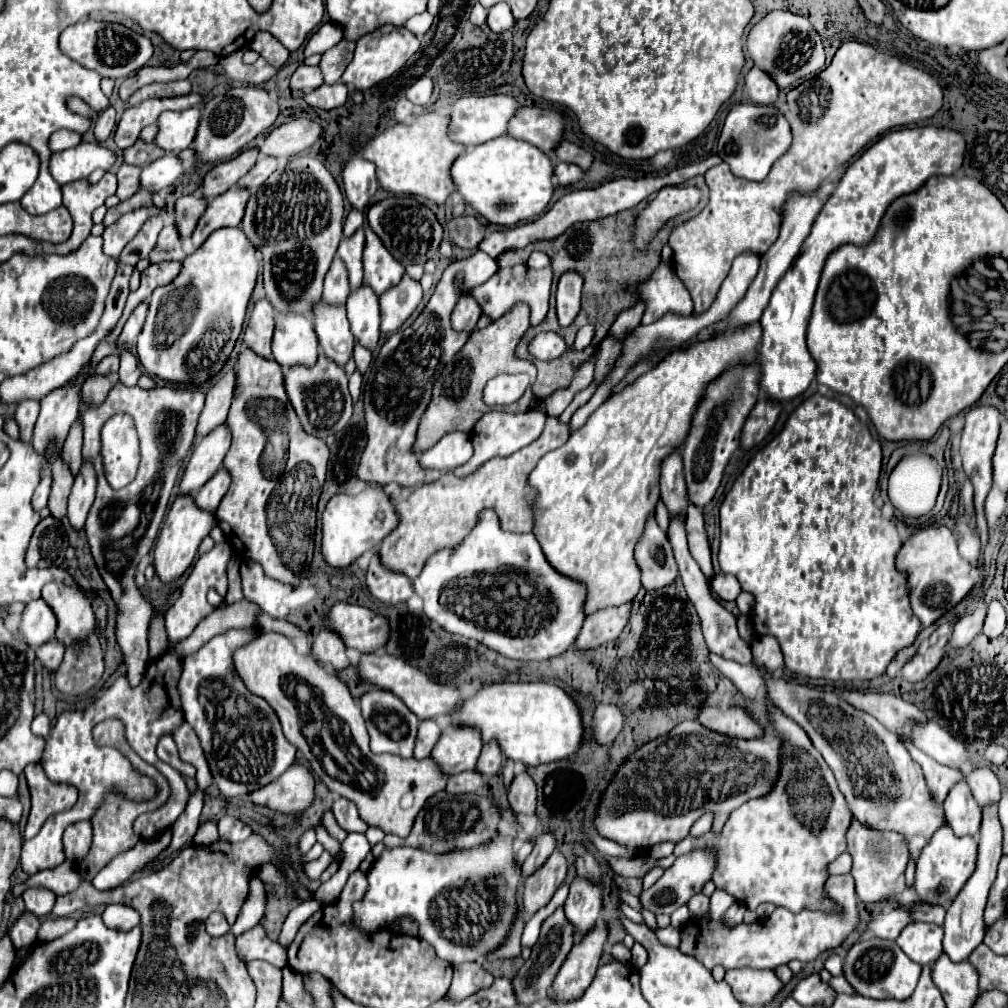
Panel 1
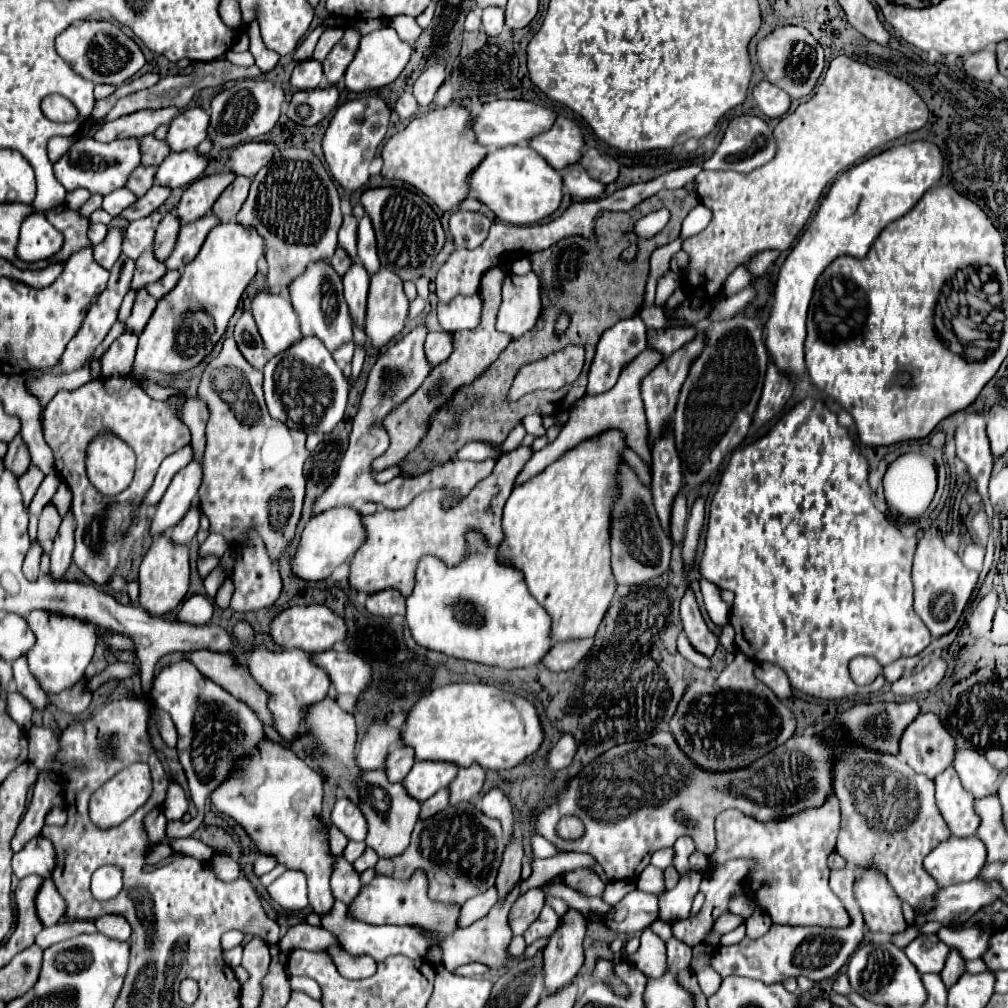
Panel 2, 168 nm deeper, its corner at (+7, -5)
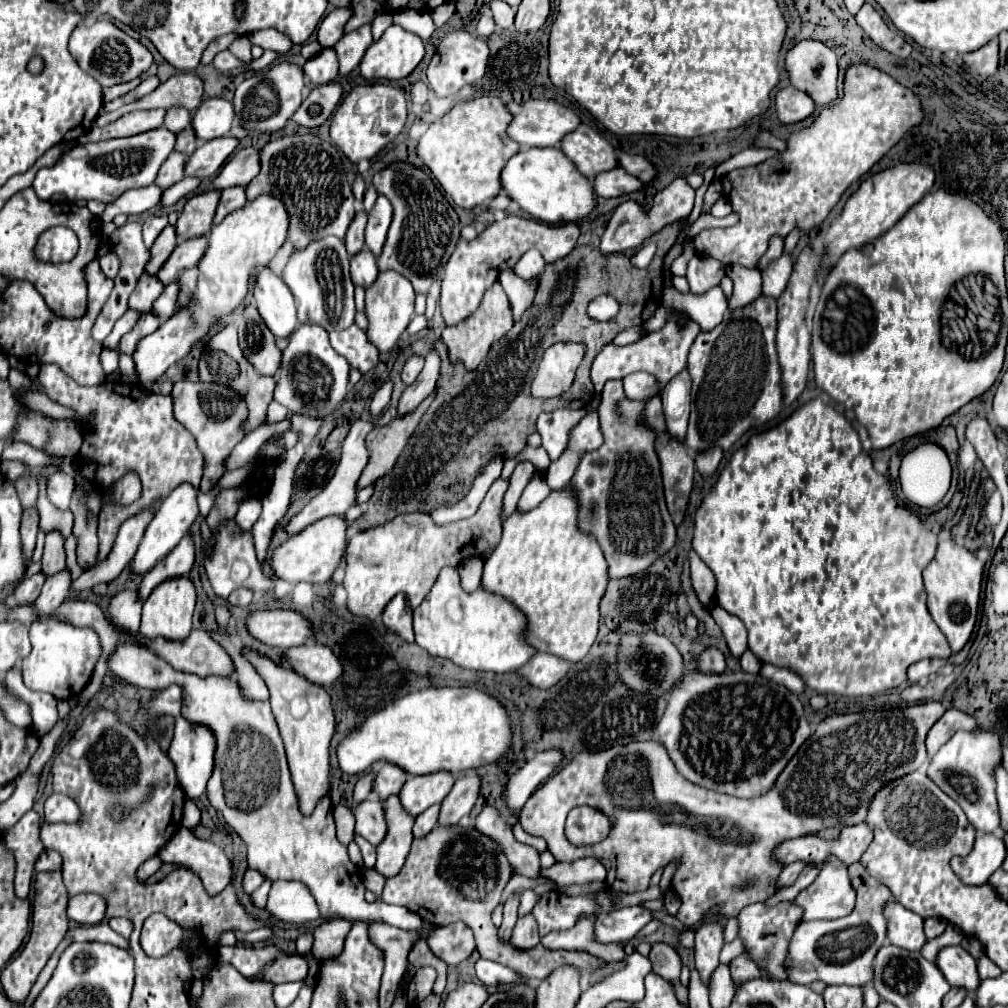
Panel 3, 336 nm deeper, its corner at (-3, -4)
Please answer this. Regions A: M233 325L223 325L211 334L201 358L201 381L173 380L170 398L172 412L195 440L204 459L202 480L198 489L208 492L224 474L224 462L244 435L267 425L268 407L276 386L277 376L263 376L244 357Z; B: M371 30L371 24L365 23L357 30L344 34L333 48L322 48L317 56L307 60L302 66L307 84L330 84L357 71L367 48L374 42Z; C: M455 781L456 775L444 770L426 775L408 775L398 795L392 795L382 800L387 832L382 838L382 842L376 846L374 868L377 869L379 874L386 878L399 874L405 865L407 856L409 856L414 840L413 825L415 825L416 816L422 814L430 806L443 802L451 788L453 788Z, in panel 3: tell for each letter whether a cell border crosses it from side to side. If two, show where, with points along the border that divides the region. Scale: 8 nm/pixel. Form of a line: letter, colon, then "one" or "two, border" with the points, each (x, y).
A: two, border (199, 381), (230, 386), (243, 399), (246, 413), (241, 428), (244, 434)
B: two, border (333, 47), (338, 63), (337, 75), (339, 77)
C: two, border (398, 794), (401, 805), (415, 817)

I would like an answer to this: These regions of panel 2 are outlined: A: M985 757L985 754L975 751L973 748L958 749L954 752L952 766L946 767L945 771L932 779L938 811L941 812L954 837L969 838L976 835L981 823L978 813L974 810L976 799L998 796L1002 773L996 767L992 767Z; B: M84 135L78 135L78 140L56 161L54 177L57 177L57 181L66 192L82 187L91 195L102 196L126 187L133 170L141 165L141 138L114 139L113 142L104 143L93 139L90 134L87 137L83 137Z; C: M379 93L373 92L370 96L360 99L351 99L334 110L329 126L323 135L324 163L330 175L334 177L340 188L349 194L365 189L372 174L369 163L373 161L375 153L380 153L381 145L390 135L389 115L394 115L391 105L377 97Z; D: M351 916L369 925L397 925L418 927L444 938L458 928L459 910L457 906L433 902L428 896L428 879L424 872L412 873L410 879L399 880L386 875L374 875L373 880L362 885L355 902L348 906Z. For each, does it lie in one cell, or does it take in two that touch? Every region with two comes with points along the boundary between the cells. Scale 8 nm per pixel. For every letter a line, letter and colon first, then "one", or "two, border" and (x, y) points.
A: two, border (952, 765), (960, 783), (976, 798)
B: one
C: one
D: one

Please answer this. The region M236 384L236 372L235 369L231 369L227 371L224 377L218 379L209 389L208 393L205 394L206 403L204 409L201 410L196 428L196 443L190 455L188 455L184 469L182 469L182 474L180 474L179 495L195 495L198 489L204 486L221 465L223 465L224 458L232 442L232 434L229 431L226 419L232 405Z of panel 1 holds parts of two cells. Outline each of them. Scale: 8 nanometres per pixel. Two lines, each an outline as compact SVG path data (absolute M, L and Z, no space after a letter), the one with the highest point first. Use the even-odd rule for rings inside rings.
M235 369L227 371L224 377L218 379L209 389L205 397L204 409L196 428L196 440L207 437L211 430L226 422L237 384Z
M226 422L211 430L207 437L196 440L188 455L179 482L179 495L195 495L198 489L223 465L232 442L232 434Z

